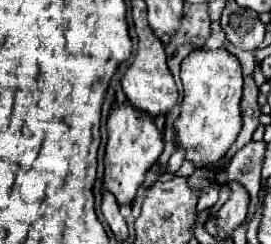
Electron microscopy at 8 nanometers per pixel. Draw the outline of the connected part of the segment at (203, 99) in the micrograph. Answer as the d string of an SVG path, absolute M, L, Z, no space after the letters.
M195 50L181 64L183 102L179 118L175 120L175 144L185 150L185 160L193 162L195 168L211 170L217 168L235 142L243 120L239 110L239 98L243 92L241 66L235 56L227 50Z

